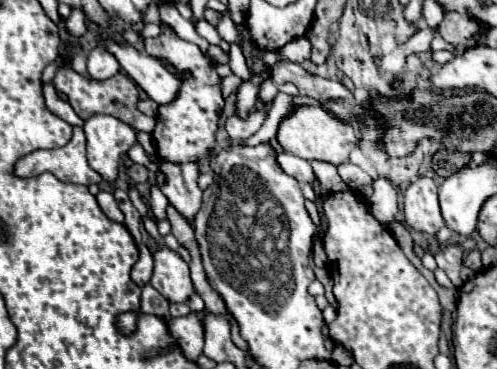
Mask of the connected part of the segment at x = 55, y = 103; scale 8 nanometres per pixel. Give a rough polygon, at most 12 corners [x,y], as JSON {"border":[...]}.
{"border":[[53,84],[43,86],[45,104],[71,126],[83,126],[69,102],[59,98]]}

